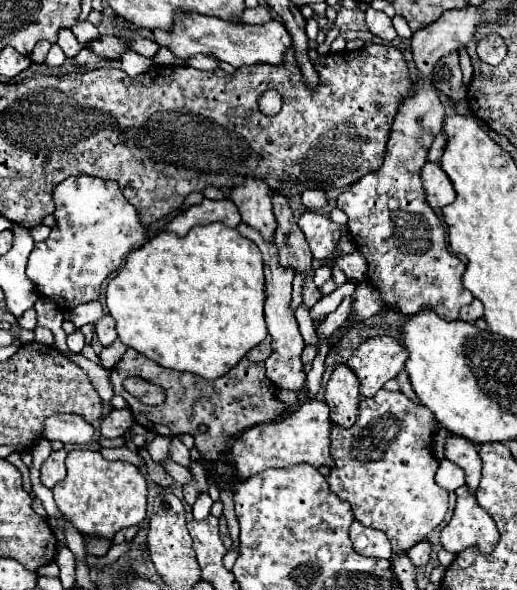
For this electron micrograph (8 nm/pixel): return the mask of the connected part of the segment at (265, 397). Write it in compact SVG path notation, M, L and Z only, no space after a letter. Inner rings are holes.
M129 348L125 352L125 356L119 360L119 364L111 370L111 386L113 386L115 394L121 394L127 400L135 420L143 428L147 428L159 436L193 434L199 454L205 460L217 462L213 472L215 472L219 484L229 482L233 476L233 470L229 466L223 466L223 462L221 462L221 452L227 450L227 440L249 426L255 426L261 422L271 422L279 414L285 412L285 406L275 398L275 390L277 390L275 384L265 376L265 364L251 362L247 358L241 358L237 366L233 366L227 374L223 374L223 378L205 380L205 378L199 378L197 374L191 374L191 372L167 370L167 368L159 366L157 362L151 362L149 358L145 358L137 350ZM131 374L163 386L165 394L167 394L165 402L159 406L147 406L147 404L139 402L135 396L131 396L123 388L123 380ZM199 424L205 424L209 428L209 432L205 436L199 434L199 430L197 430Z

